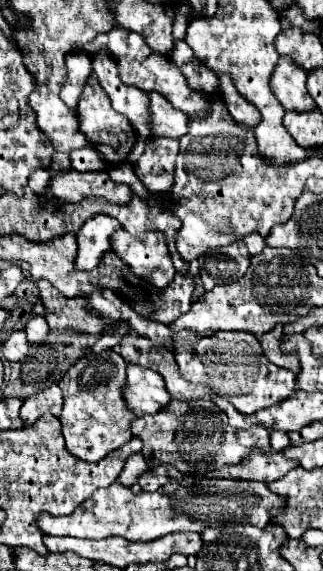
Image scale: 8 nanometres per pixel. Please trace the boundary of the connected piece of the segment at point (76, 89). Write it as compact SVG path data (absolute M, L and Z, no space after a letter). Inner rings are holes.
M76 51L66 55L66 81L60 91L60 99L74 109L78 105L78 97L88 81L88 73L92 73L92 61L86 51Z

